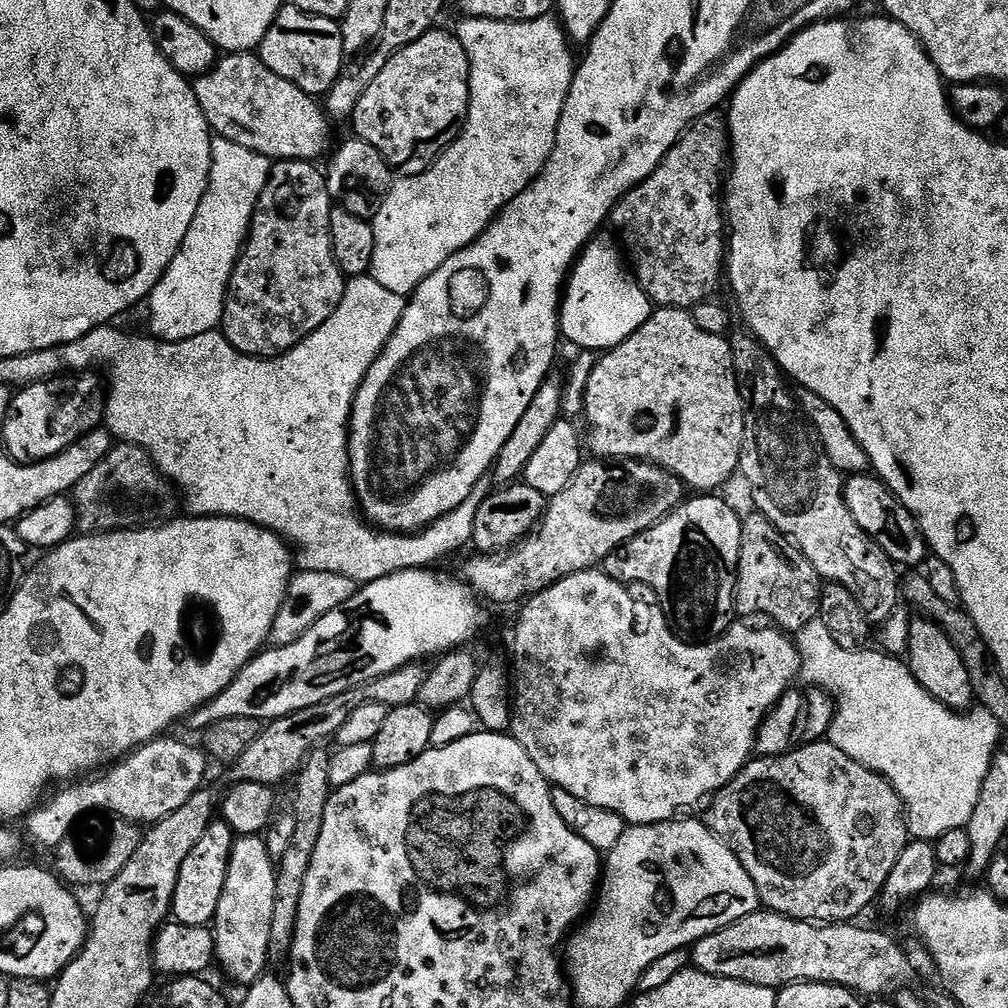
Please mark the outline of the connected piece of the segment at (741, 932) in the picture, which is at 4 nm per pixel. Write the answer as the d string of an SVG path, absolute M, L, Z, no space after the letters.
M757 910L693 944L690 964L699 972L777 990L788 984L836 984L864 998L884 998L907 989L912 964L899 942L884 932L858 925L795 920L777 912Z

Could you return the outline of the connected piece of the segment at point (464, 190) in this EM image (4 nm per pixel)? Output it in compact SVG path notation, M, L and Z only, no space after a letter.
M553 15L524 21L476 17L463 17L461 21L457 28L454 28L454 35L458 38L458 42L462 42L462 50L466 50L470 62L470 110L464 129L460 131L458 139L425 172L417 176L400 176L386 194L386 202L382 202L382 210L378 210L378 214L370 222L374 230L374 262L370 275L381 286L386 286L386 290L394 290L394 294L405 298L411 297L416 287L426 282L426 278L430 278L430 274L434 274L438 266L442 266L454 254L458 254L463 248L474 243L499 216L501 210L511 200L518 198L518 194L522 194L522 190L526 190L526 186L530 186L538 178L538 174L544 169L550 154L556 148L558 122L562 118L562 110L566 106L566 98L570 94L572 79L578 67L577 57L572 57L573 45L568 39L563 23Z

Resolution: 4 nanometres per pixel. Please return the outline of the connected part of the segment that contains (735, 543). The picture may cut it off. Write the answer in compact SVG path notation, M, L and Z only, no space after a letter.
M719 495L693 497L685 499L675 512L650 530L611 552L604 559L602 571L612 580L645 584L657 596L653 597L677 633L692 642L707 642L724 635L737 615L736 575L742 550L742 516L726 501L719 500Z

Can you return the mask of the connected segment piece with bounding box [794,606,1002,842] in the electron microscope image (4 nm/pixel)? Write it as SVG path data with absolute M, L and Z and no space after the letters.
M898 606L879 629L880 644L892 656L884 652L868 652L859 648L846 650L846 646L838 646L826 622L819 618L795 633L794 639L796 649L800 652L800 676L805 680L805 685L826 690L836 700L836 717L828 731L827 740L838 746L838 750L844 754L850 754L854 762L862 762L862 766L874 770L892 783L904 801L908 835L912 840L935 842L939 836L946 834L946 830L966 828L970 822L982 784L991 768L991 760L1001 747L1002 729L998 718L994 718L994 714L986 709L977 707L963 712L948 708L918 683L911 667L901 659L908 650L912 622L909 609Z

